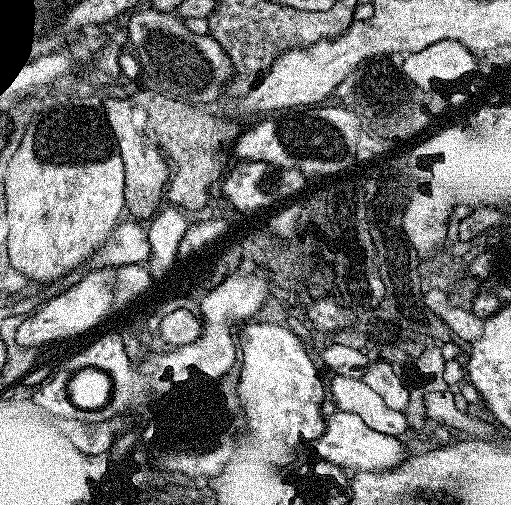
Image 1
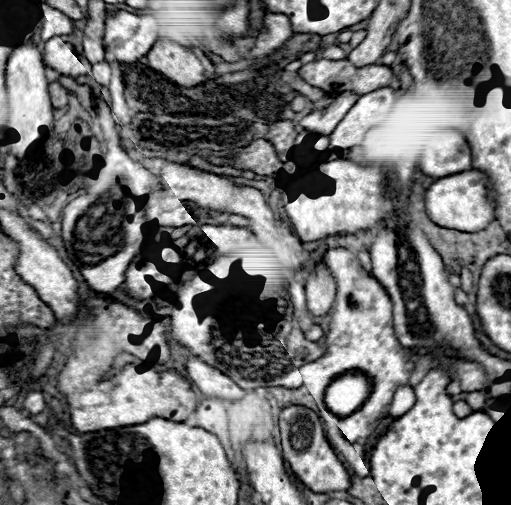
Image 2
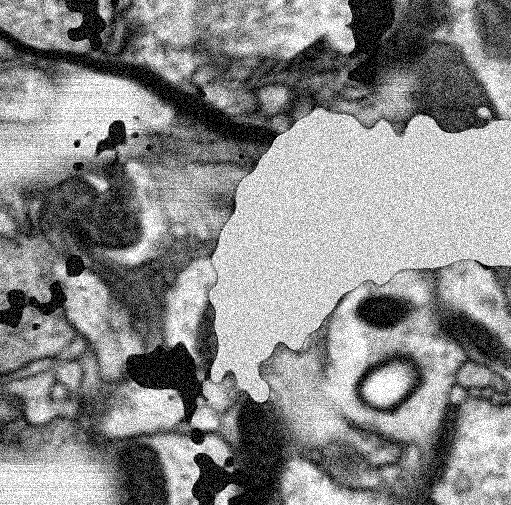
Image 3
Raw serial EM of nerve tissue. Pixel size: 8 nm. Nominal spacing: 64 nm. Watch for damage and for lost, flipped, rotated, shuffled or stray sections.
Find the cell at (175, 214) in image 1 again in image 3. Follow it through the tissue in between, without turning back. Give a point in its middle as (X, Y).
(219, 394)

